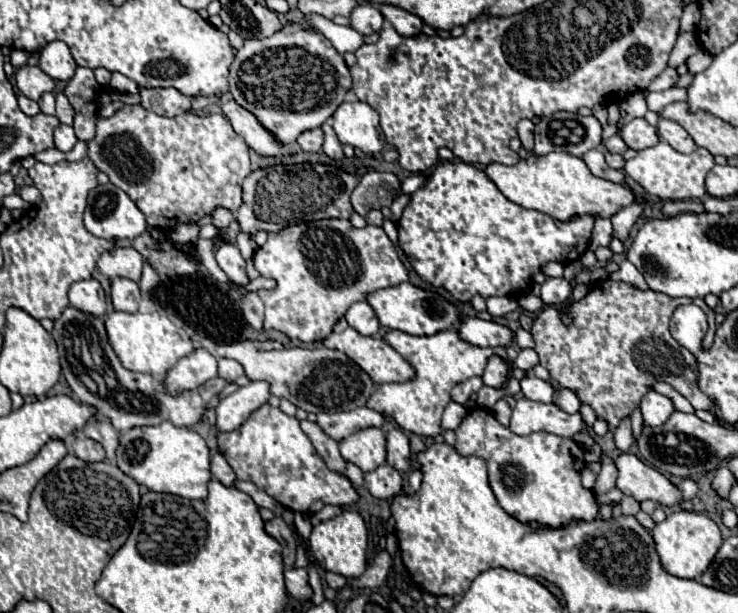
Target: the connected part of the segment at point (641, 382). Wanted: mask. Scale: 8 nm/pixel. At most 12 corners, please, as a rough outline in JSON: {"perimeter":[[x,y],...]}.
{"perimeter":[[604,279],[532,325],[556,395],[614,433],[658,381],[712,409],[668,331],[684,303]]}

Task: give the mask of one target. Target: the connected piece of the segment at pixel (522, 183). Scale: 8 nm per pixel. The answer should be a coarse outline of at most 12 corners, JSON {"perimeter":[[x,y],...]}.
{"perimeter":[[570,153],[492,163],[514,203],[558,221],[610,219],[632,187],[594,177]]}

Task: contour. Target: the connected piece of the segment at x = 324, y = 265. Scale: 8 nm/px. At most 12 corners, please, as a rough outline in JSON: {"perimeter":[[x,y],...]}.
{"perimeter":[[320,219],[268,233],[264,329],[328,337],[408,281],[384,229]]}

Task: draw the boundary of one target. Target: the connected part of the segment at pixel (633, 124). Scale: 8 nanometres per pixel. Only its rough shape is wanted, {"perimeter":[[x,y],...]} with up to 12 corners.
{"perimeter":[[632,119],[618,133],[630,149],[656,145],[656,127]]}

